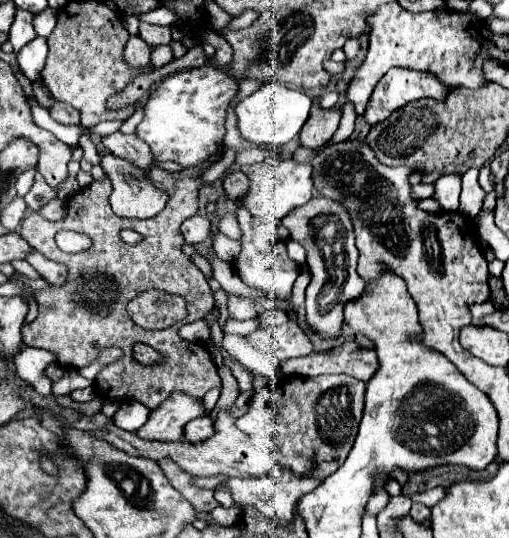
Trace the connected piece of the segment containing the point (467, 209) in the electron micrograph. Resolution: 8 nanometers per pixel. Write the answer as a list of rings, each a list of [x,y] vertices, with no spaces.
[[[469,168],[469,172],[463,174],[458,210],[462,214],[474,218],[483,206],[485,191],[479,186],[479,168]]]

